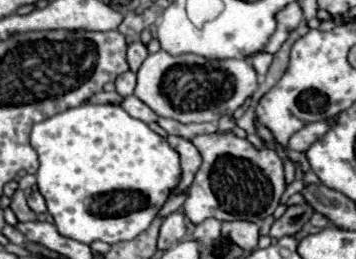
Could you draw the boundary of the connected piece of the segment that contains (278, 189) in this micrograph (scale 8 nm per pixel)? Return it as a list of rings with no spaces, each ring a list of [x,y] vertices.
[[[229,131],[197,135],[191,139],[191,143],[203,157],[201,169],[197,171],[195,181],[189,187],[189,199],[183,205],[183,211],[191,219],[191,223],[197,225],[207,217],[219,221],[245,219],[259,223],[273,215],[287,187],[283,161],[273,149],[255,149],[247,139],[241,139]]]

